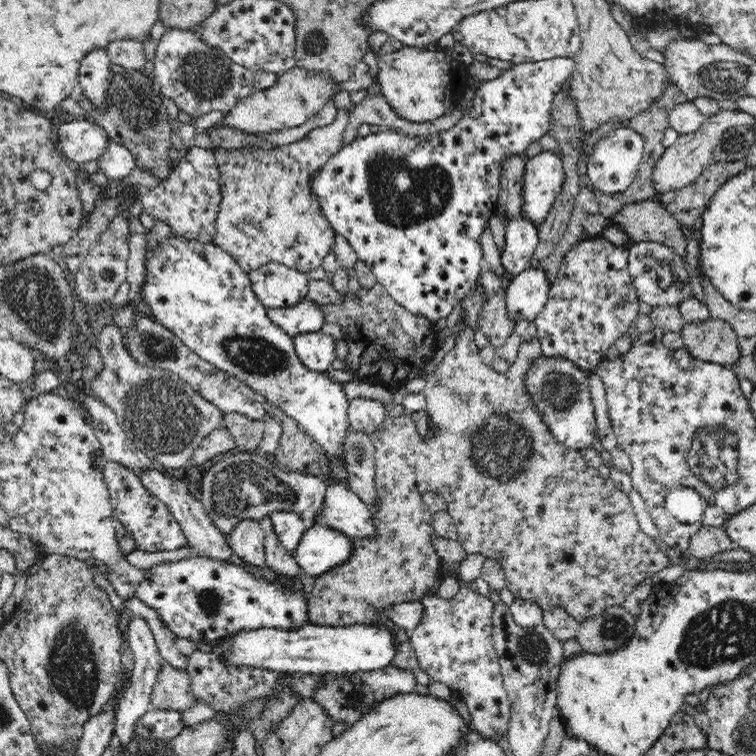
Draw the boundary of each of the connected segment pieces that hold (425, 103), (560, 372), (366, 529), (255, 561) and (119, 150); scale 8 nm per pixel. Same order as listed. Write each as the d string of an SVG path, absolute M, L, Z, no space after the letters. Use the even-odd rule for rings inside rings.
M403 45L400 50L390 50L380 58L377 58L379 67L380 94L390 104L399 118L412 123L434 122L442 116L446 116L454 109L454 88L450 88L452 72L458 68L460 63L449 56L444 50L436 51L429 49L412 48Z
M564 357L537 358L526 373L526 388L531 400L560 444L574 450L590 447L596 434L596 417L590 397L589 372Z
M327 485L325 503L320 518L329 528L348 537L376 540L378 531L372 507L344 485Z
M242 520L228 535L234 559L248 566L262 566L265 560L265 533L256 520Z
M114 142L109 143L97 163L98 170L103 172L111 186L128 176L136 167L134 155L126 147Z

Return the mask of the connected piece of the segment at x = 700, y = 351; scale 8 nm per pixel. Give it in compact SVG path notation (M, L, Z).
M711 318L702 324L686 323L681 332L684 347L692 357L725 367L740 358L739 338L732 326Z

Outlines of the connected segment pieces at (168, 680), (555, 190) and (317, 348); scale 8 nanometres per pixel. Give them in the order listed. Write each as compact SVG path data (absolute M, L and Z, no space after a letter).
M168 664L162 665L153 686L151 708L180 712L188 710L195 701L187 671L176 670Z
M542 151L527 158L523 176L519 216L537 227L548 216L555 198L566 184L563 161L556 153Z
M321 331L299 334L294 337L294 349L302 365L312 371L324 373L336 358L334 340L334 337Z

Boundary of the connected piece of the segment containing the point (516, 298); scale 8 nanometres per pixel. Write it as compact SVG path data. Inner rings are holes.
M528 268L523 270L520 274L517 274L512 278L504 290L508 317L510 317L515 324L524 322L524 320L534 323L536 317L542 312L542 309L548 300L548 294L552 285L552 283L548 283L544 269Z

